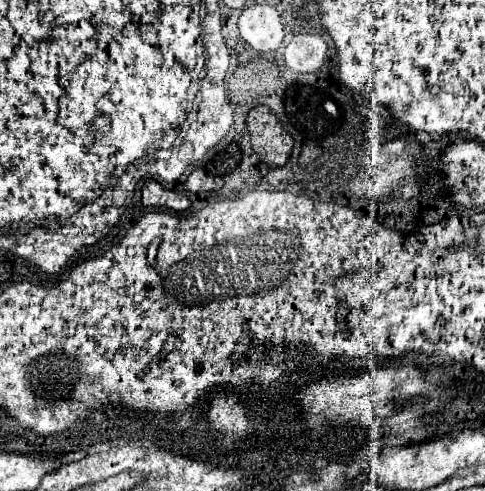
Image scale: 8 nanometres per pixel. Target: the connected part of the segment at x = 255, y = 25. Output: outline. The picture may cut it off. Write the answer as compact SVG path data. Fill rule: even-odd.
M253 5L253 7L243 9L243 13L239 17L239 33L241 33L241 39L245 39L245 43L249 43L251 49L267 47L267 51L275 51L283 43L283 25L281 25L277 9L271 5Z

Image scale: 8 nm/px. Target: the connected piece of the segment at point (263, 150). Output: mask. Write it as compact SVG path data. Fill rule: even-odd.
M253 107L247 113L247 129L253 151L269 167L283 167L293 149L293 139L281 129L279 121L265 107Z

